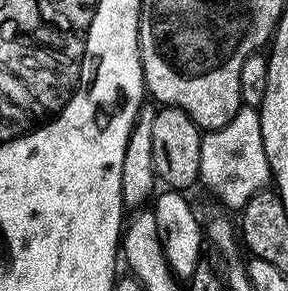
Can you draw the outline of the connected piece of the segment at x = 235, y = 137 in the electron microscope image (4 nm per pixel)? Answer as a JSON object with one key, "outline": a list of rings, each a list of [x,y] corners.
{"outline":[[[243,107],[223,130],[204,134],[201,147],[200,184],[234,213],[244,211],[252,199],[272,184],[272,171],[262,137],[262,121],[256,108]]]}

